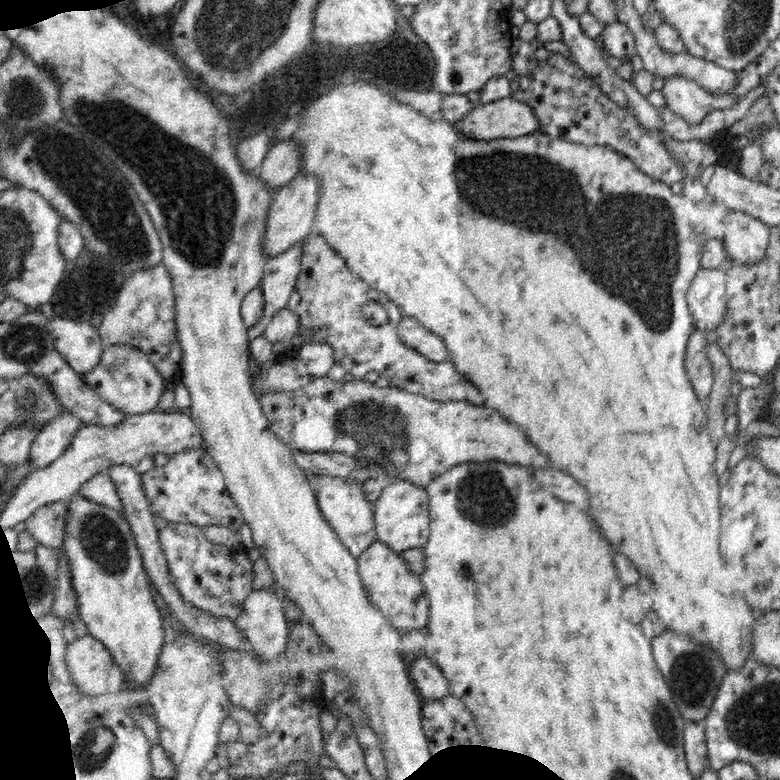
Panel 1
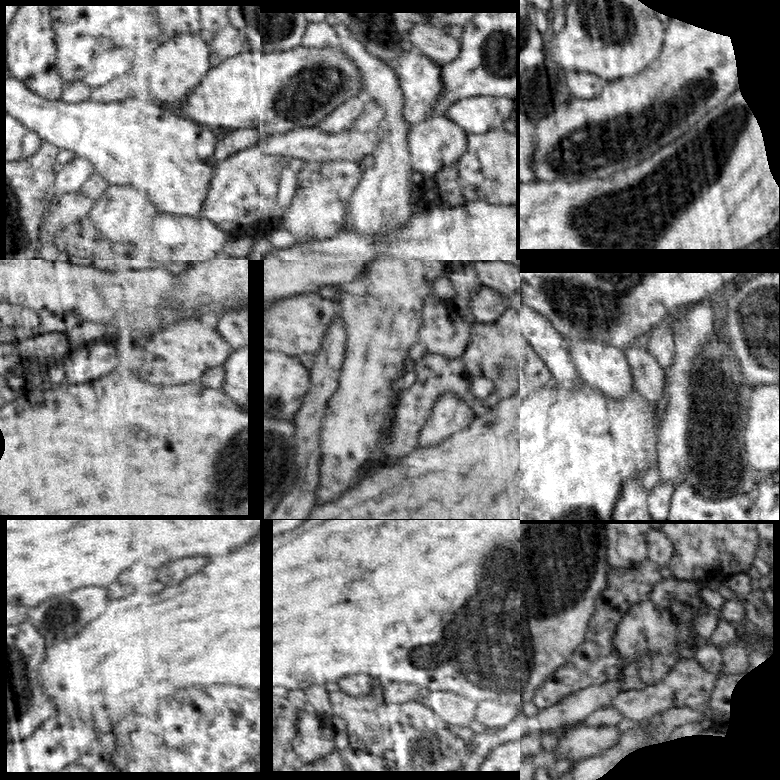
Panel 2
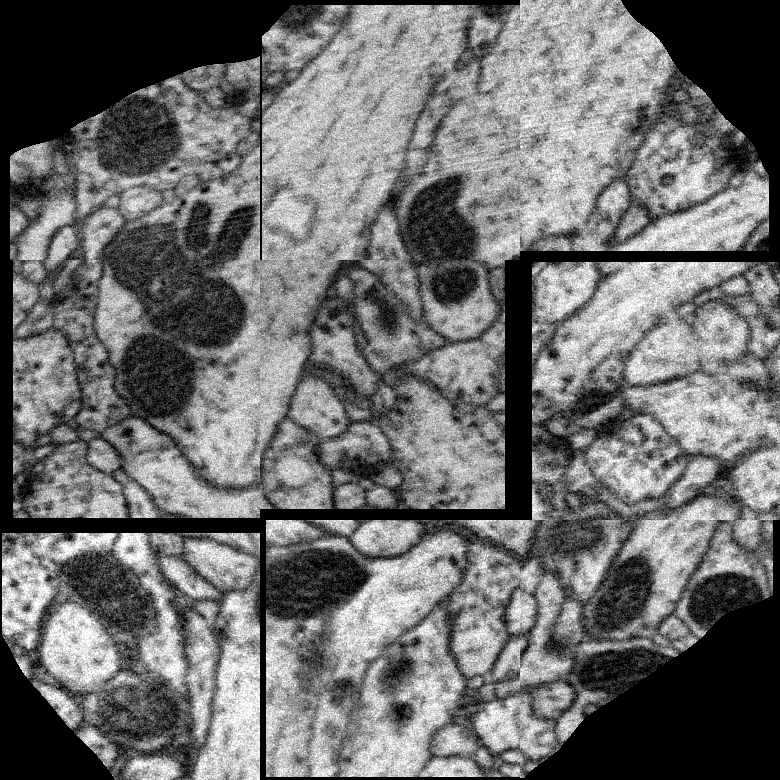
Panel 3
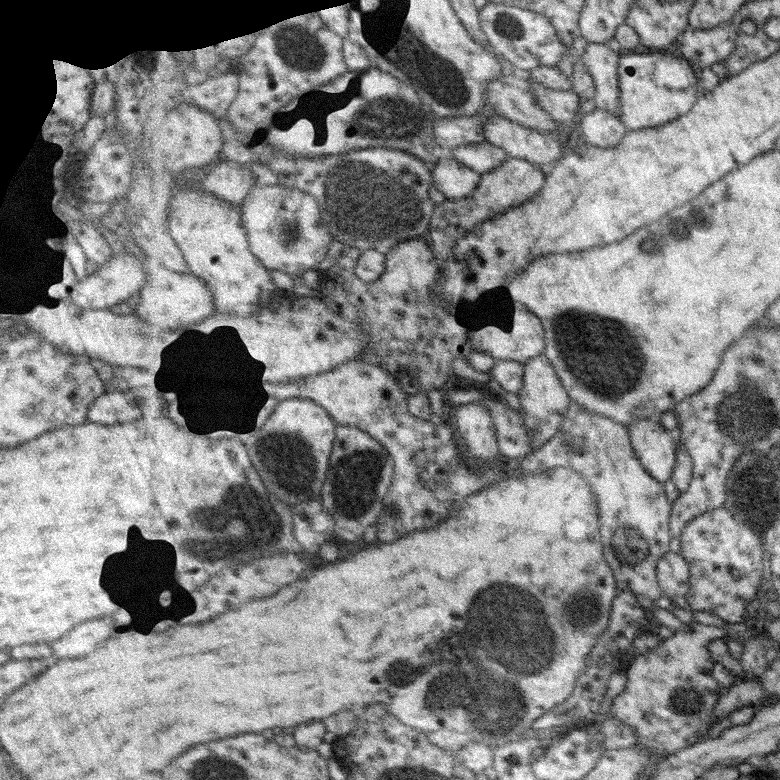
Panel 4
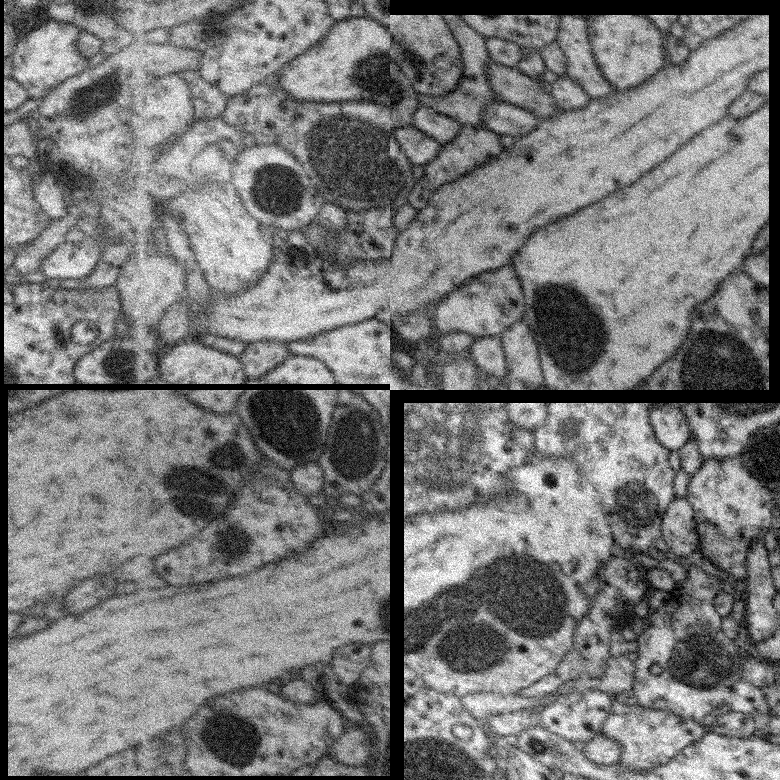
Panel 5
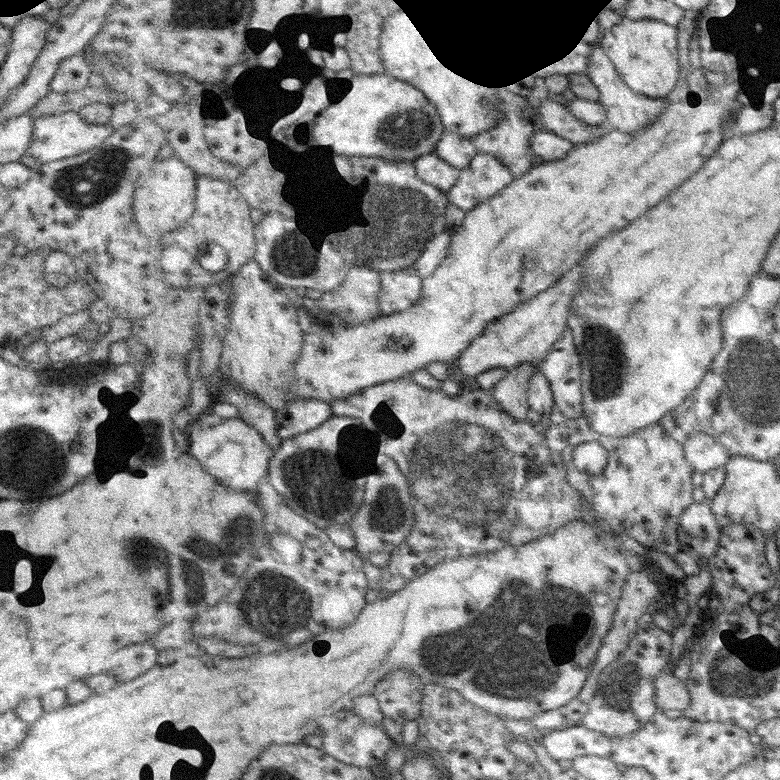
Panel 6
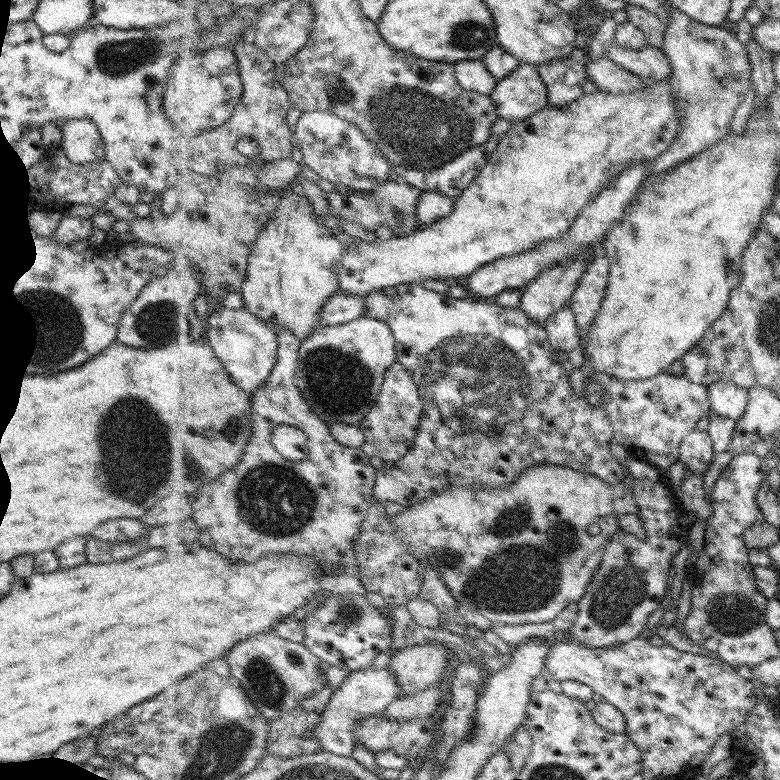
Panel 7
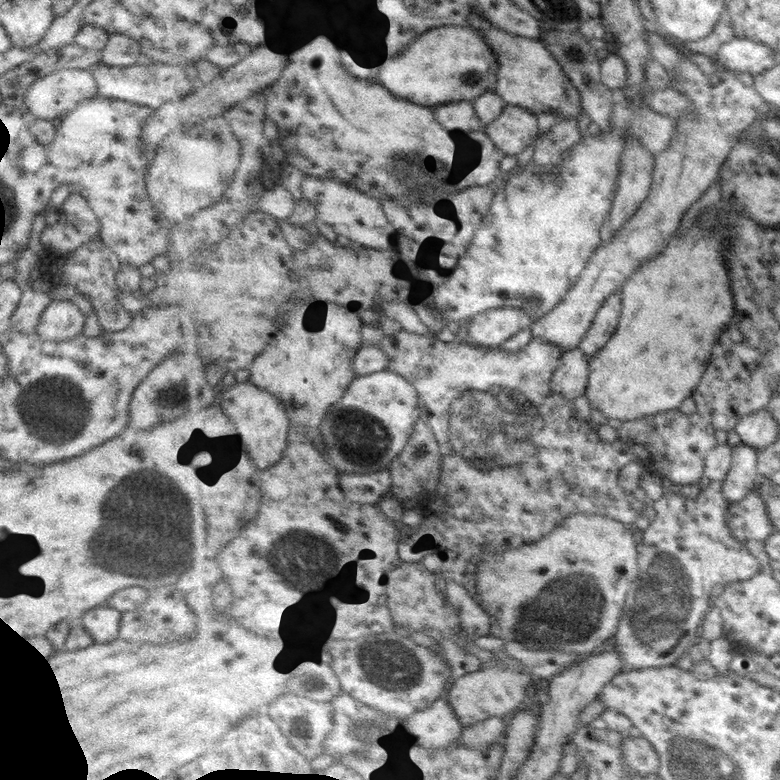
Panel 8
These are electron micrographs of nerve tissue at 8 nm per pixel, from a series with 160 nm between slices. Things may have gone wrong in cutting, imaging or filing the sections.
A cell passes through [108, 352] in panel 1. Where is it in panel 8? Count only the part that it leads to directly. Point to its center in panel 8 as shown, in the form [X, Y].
[458, 117]

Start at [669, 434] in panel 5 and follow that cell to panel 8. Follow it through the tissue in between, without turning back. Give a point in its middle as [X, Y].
[762, 429]

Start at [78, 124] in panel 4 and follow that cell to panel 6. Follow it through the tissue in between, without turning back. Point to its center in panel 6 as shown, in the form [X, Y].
[55, 137]

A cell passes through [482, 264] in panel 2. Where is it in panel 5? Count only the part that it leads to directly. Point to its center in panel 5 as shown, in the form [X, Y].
[489, 304]

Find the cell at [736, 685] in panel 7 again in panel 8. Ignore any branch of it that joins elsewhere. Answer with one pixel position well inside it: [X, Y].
[719, 740]

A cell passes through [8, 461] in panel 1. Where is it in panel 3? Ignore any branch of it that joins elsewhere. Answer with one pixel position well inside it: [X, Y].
[549, 701]

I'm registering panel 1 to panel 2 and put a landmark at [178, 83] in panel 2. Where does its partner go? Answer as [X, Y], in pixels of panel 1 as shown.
[124, 663]

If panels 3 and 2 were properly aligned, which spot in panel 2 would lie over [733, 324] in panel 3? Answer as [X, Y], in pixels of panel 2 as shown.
[100, 230]

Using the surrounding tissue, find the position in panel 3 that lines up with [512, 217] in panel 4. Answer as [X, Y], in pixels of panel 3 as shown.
[462, 620]

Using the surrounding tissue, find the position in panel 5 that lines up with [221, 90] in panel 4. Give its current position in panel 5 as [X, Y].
[201, 45]

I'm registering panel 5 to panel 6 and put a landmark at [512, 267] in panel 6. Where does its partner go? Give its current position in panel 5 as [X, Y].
[483, 243]

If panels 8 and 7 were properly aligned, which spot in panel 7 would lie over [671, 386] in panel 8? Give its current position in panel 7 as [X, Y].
[659, 359]

